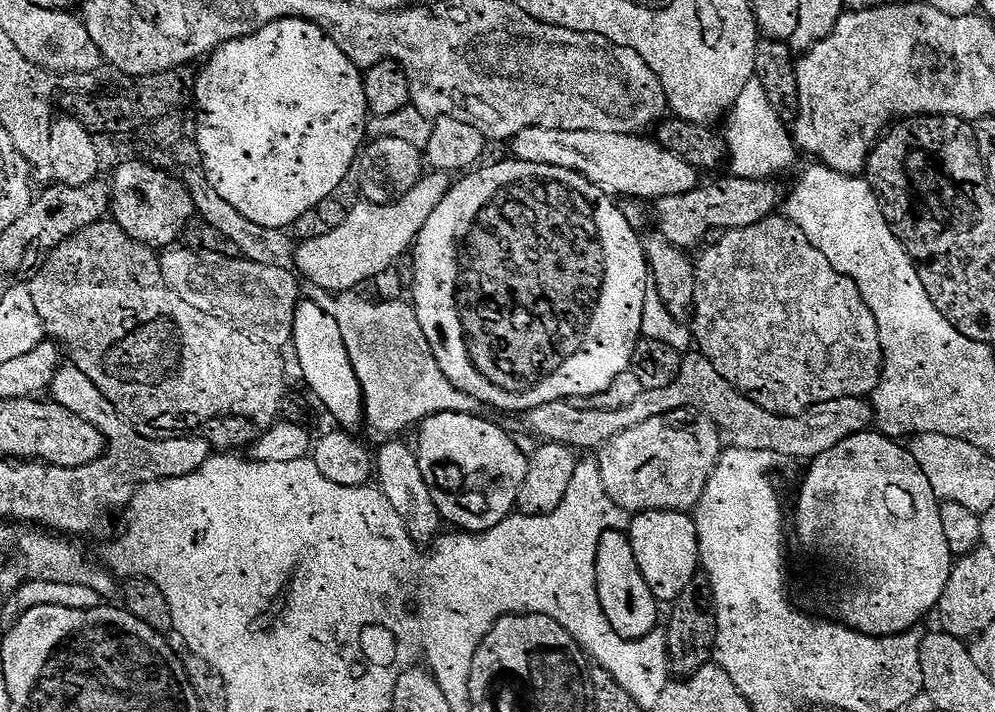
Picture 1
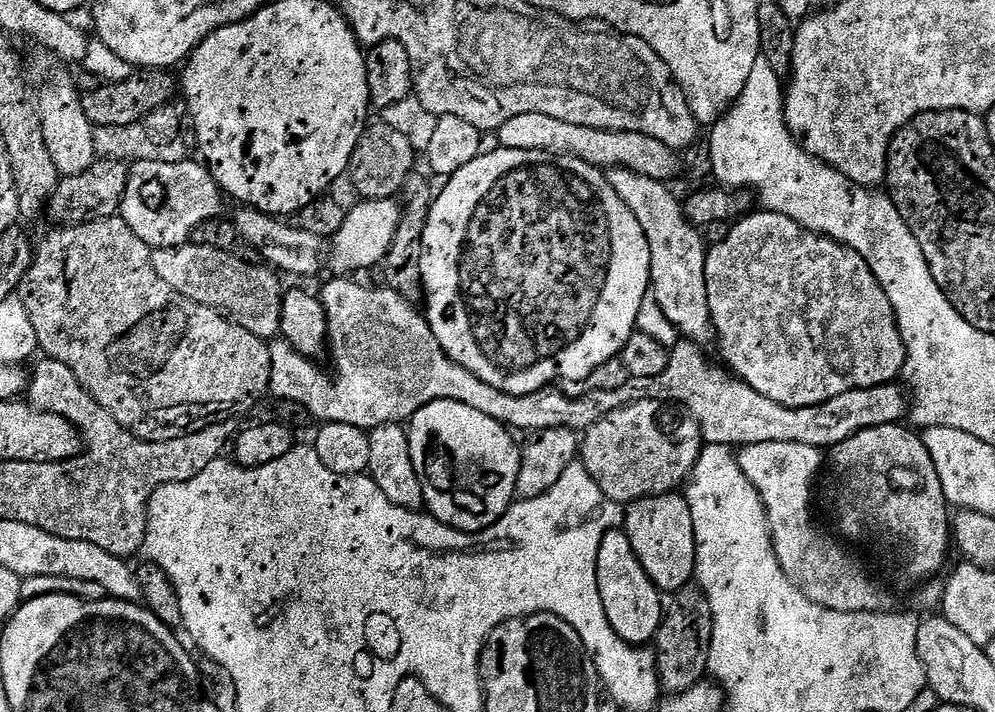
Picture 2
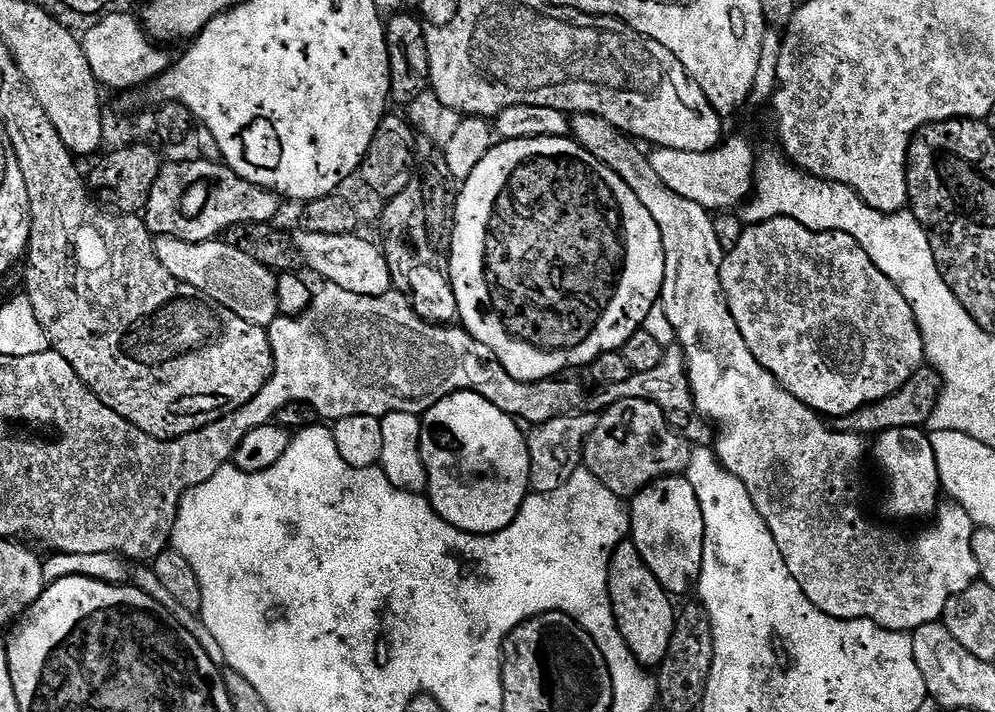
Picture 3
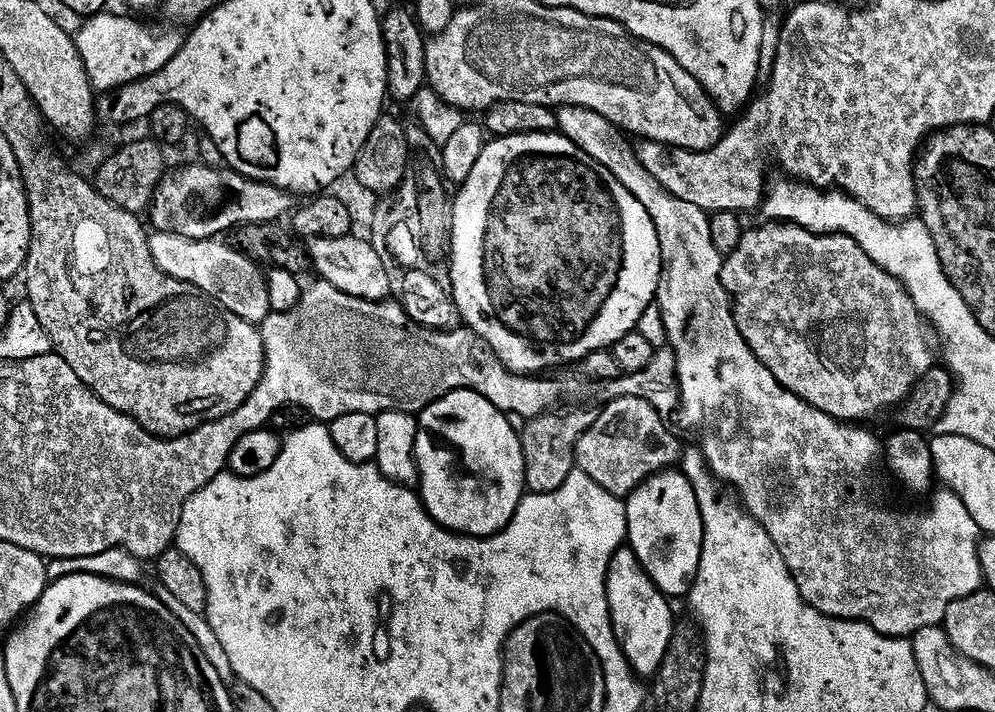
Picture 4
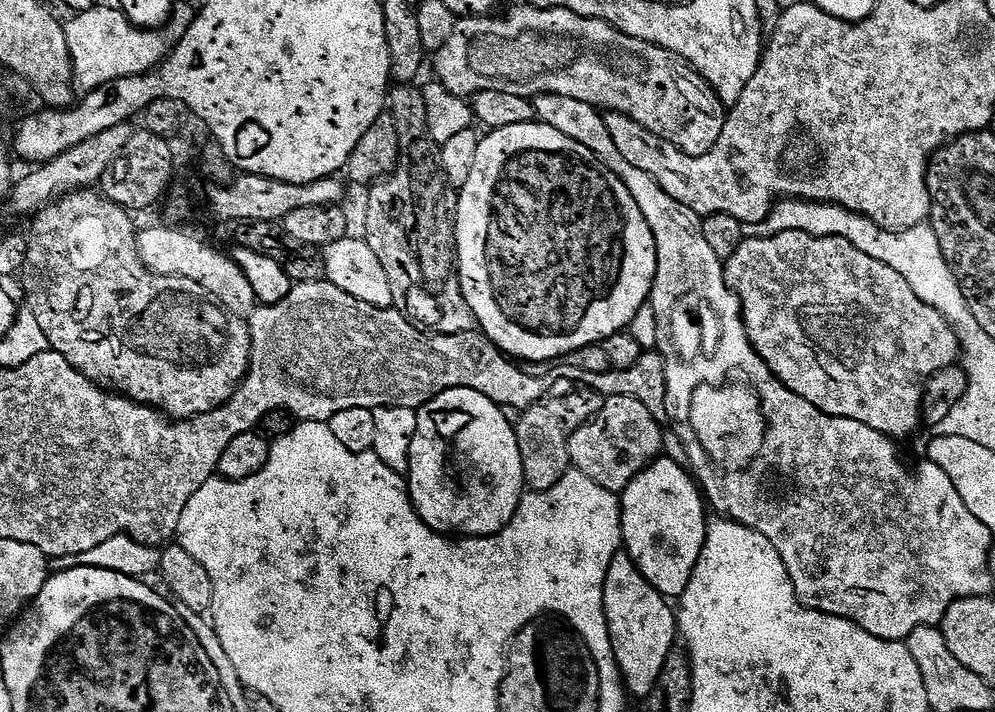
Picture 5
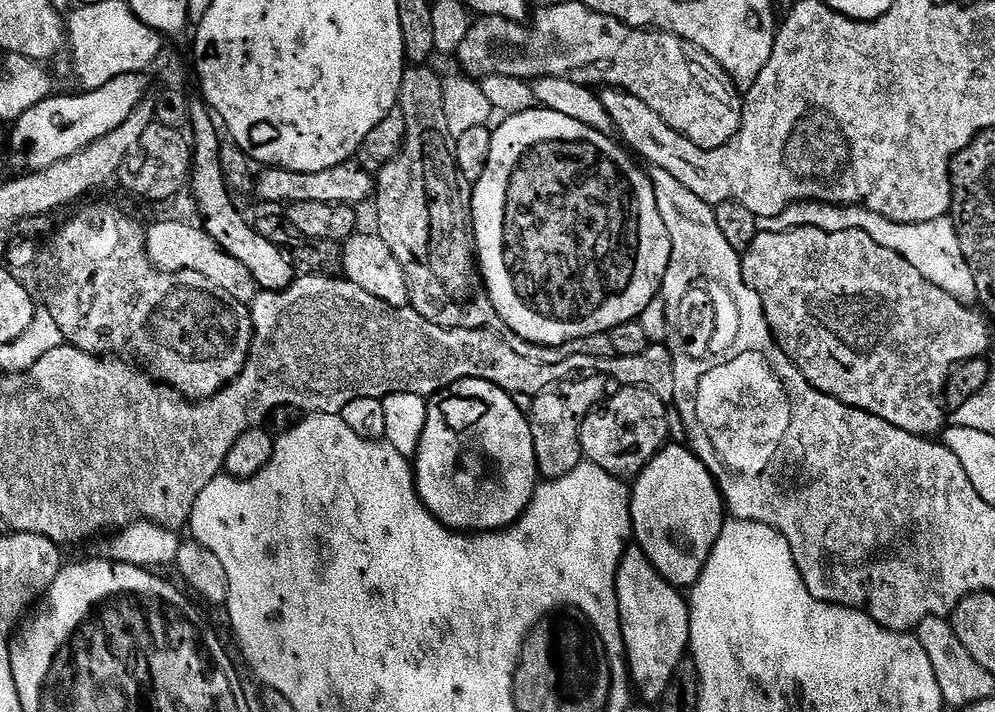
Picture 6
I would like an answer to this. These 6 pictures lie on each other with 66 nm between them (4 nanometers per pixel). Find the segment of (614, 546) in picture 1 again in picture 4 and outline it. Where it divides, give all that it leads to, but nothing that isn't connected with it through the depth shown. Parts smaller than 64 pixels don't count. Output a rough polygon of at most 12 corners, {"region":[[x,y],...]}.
{"region":[[632,547],[610,558],[616,641],[655,677],[678,625]]}

